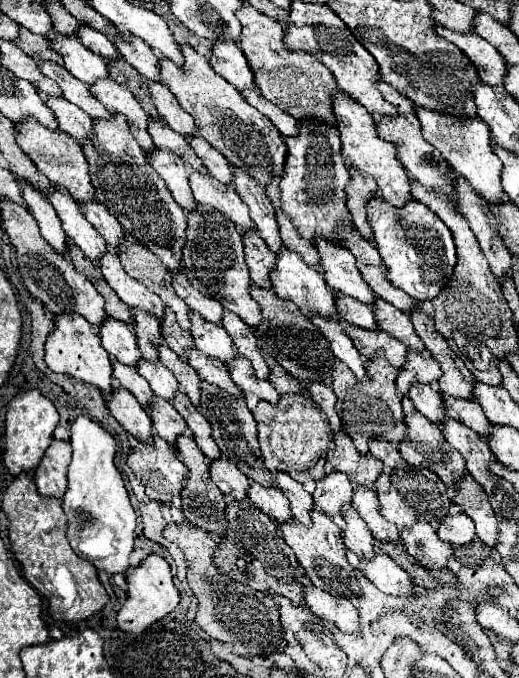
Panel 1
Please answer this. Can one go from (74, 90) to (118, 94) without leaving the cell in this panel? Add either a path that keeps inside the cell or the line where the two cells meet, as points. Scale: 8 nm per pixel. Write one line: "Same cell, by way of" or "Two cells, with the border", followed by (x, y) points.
Two cells, with the border (89, 86), (91, 92), (95, 94), (95, 96), (113, 114)

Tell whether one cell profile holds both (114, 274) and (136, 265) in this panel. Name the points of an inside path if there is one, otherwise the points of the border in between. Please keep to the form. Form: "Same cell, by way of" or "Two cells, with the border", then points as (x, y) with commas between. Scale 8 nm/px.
Two cells, with the border (117, 254), (126, 273), (137, 279), (144, 287), (156, 293), (164, 302), (165, 307)

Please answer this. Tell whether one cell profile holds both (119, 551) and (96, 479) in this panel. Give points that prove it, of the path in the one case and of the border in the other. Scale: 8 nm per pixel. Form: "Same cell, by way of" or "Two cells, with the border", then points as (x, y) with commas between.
Same cell, by way of (125, 543)

